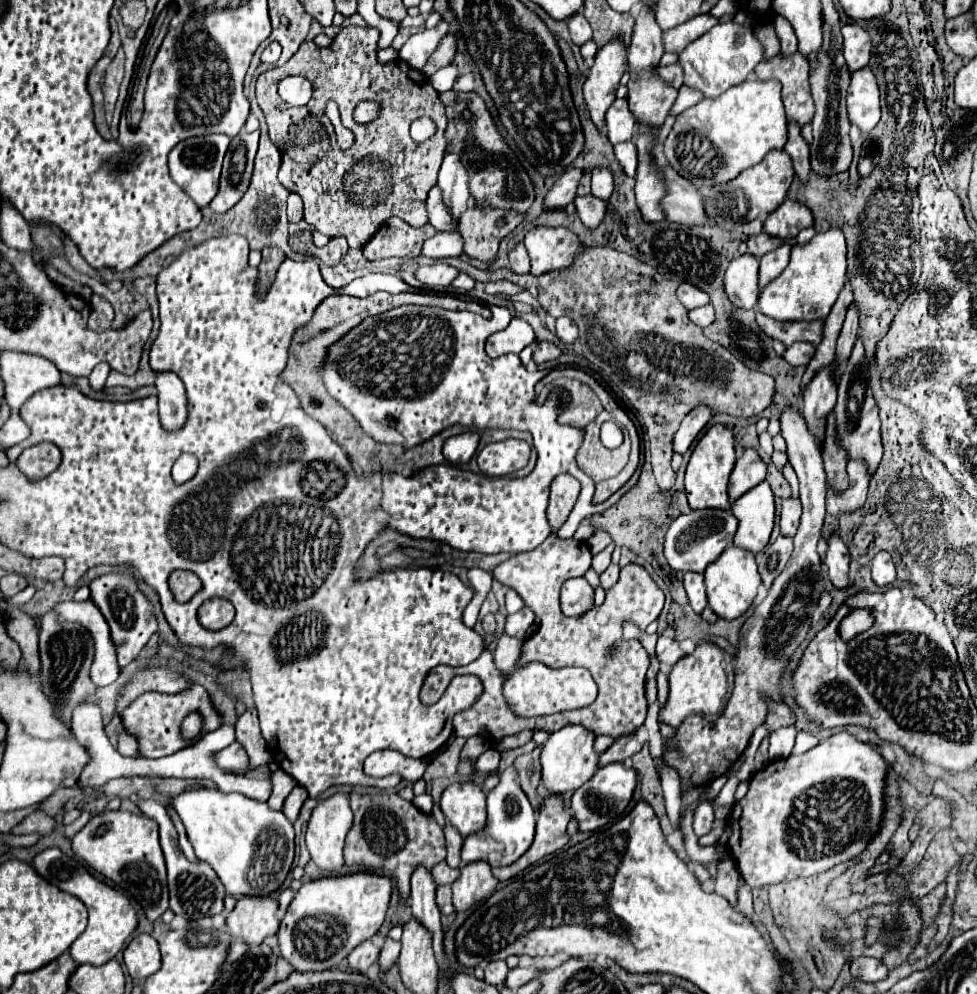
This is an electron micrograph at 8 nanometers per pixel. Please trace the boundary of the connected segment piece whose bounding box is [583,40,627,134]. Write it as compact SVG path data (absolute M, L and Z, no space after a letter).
M611 40L603 46L595 56L589 78L583 86L583 98L587 102L591 122L601 134L605 132L605 112L615 100L615 90L619 88L619 80L625 72L625 52L627 50L619 40Z

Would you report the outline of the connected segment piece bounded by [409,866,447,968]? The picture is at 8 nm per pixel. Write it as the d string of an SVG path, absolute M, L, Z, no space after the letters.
M417 866L411 874L411 894L409 894L409 906L413 910L413 918L423 922L427 930L433 934L433 950L437 956L437 962L441 968L447 968L447 960L443 954L443 930L441 930L441 912L435 904L435 880L433 874L425 866Z

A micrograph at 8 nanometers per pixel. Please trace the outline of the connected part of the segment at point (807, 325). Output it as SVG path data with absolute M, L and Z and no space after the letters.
M757 312L757 326L773 340L783 342L785 346L793 342L811 342L813 346L819 346L823 338L823 320L799 320L799 322L781 322L773 320L761 312Z

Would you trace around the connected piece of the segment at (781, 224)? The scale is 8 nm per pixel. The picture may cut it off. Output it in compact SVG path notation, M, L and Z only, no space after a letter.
M787 198L777 210L773 210L767 216L763 230L777 238L793 238L801 228L807 228L811 224L813 224L811 210L805 204Z

